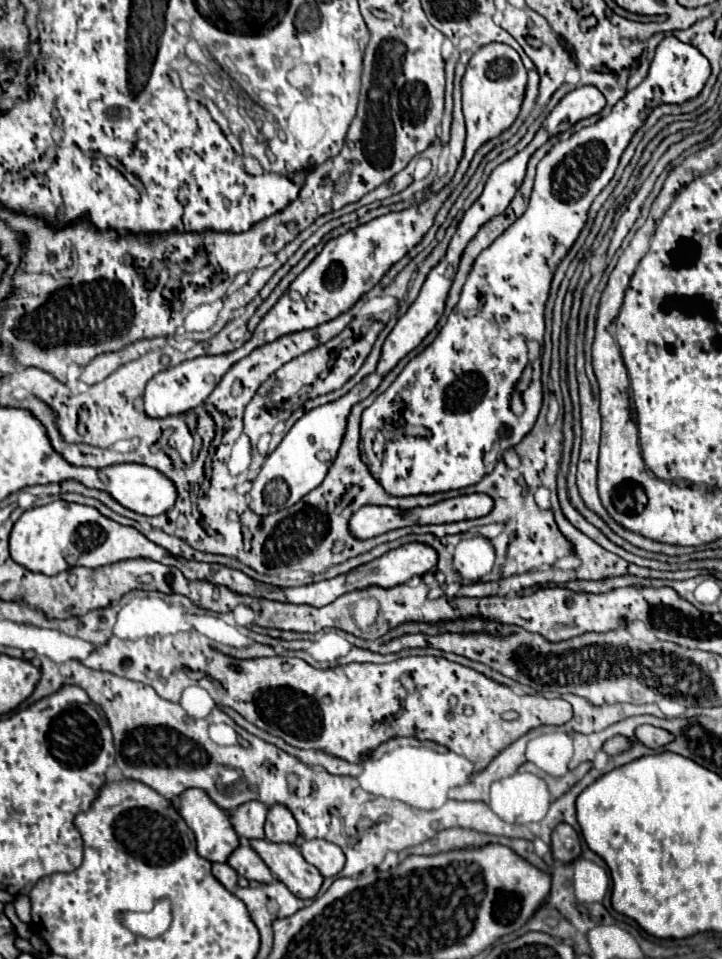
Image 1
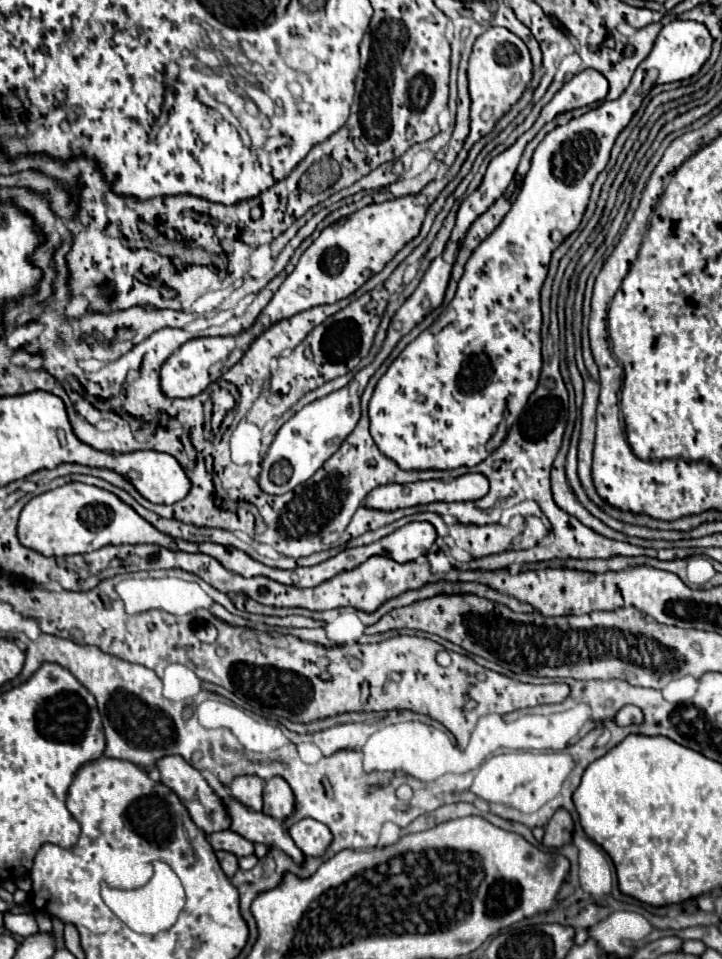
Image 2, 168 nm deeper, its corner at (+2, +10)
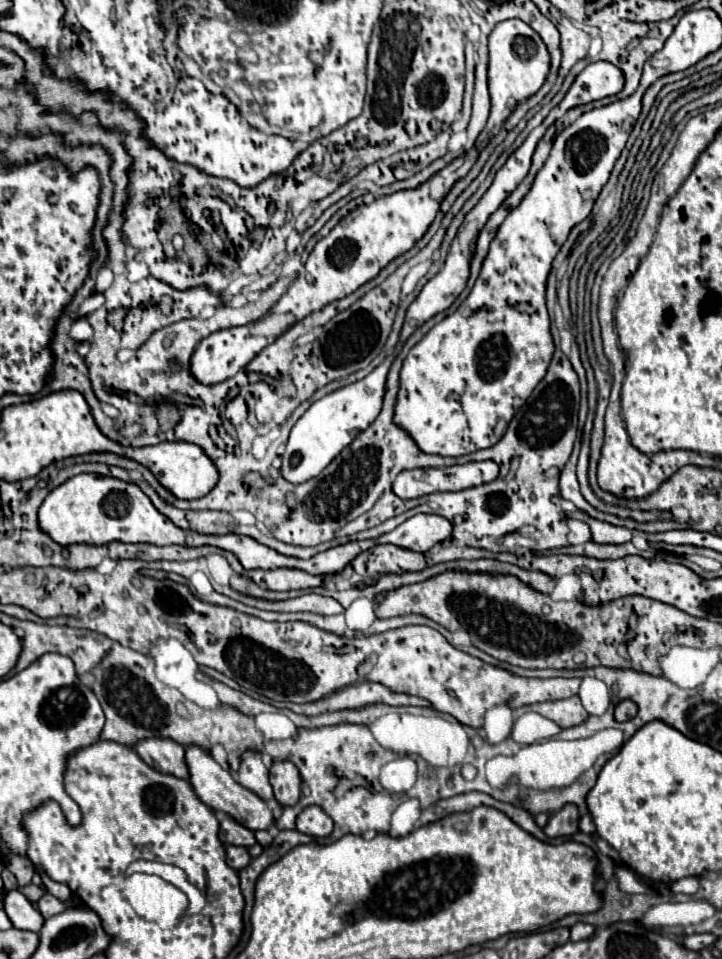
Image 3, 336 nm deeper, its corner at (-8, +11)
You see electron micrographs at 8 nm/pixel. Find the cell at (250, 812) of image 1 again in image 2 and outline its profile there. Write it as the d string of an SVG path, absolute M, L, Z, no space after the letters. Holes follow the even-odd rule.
M246 774L246 776L236 776L230 782L230 794L234 798L238 798L244 806L250 806L252 810L262 810L262 786L264 780L254 776L254 774Z

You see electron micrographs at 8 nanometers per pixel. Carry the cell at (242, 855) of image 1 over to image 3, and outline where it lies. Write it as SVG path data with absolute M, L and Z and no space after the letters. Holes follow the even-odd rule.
M224 817L220 823L220 841L230 843L230 845L238 845L238 847L252 847L256 845L256 837L250 829L246 829L244 825L236 823L232 817Z

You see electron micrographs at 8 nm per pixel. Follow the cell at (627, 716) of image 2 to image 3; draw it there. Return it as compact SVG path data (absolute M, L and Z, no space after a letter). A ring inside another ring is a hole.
M620 701L616 705L614 717L616 721L630 721L632 717L636 717L636 713L638 713L638 705L634 701Z

